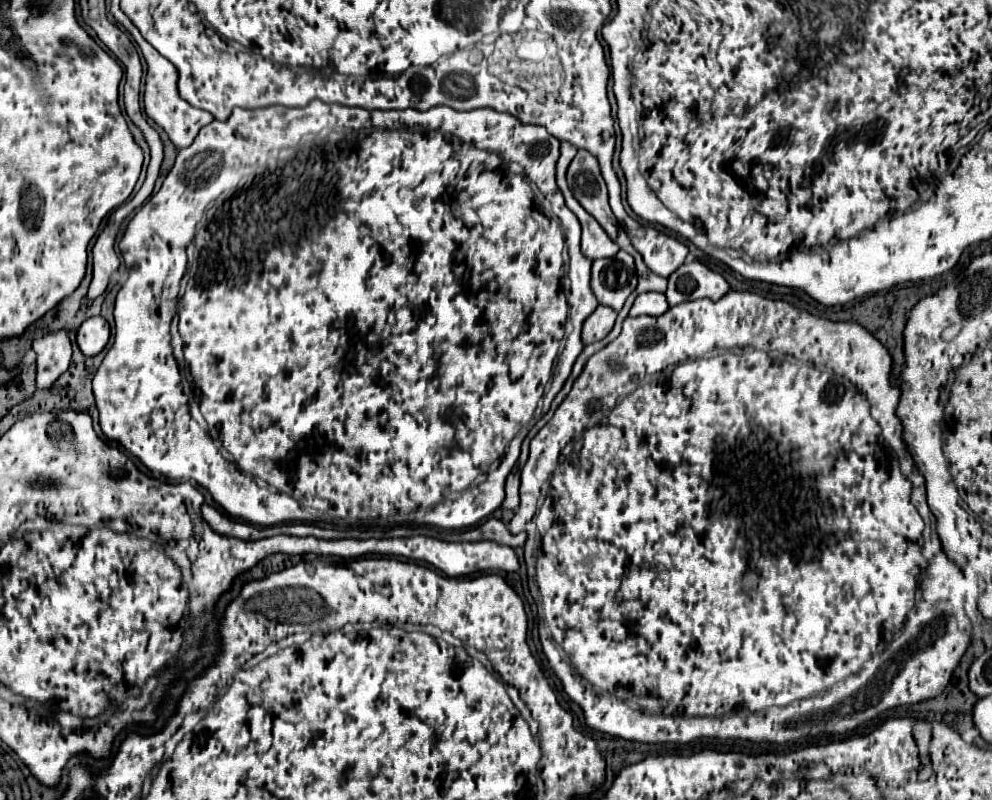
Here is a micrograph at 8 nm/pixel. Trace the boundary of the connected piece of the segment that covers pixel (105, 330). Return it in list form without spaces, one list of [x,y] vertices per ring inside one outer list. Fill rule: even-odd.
[[[103,316],[87,318],[77,330],[77,344],[85,356],[97,356],[109,342],[109,324]]]

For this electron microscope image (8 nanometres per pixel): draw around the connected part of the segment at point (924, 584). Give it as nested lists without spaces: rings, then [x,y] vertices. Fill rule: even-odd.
[[[731,290],[731,292],[729,292],[729,294],[725,294],[725,296],[723,296],[723,298],[721,298],[721,300],[717,300],[717,302],[713,302],[713,300],[695,300],[695,302],[683,302],[683,304],[679,304],[679,306],[673,306],[673,308],[669,308],[669,310],[667,310],[667,312],[665,312],[665,314],[663,314],[663,316],[657,316],[657,318],[655,318],[655,316],[637,316],[637,318],[631,318],[631,316],[627,316],[627,318],[625,318],[625,322],[623,322],[623,330],[621,330],[621,334],[619,334],[619,336],[617,336],[617,338],[615,338],[615,340],[613,340],[613,342],[611,342],[611,344],[609,344],[609,346],[605,346],[605,348],[603,348],[603,350],[599,350],[599,352],[597,352],[597,354],[595,354],[595,356],[591,356],[591,358],[589,358],[589,362],[587,362],[587,364],[585,364],[585,368],[583,368],[583,372],[581,372],[581,376],[579,376],[579,378],[577,378],[577,380],[575,380],[575,384],[573,384],[573,388],[571,388],[571,392],[569,392],[569,396],[567,396],[567,398],[565,398],[565,400],[563,400],[563,404],[561,404],[561,406],[559,406],[559,408],[557,408],[557,412],[555,412],[555,414],[553,414],[553,418],[551,418],[551,420],[549,420],[549,422],[547,422],[547,424],[545,424],[545,426],[543,426],[543,428],[541,428],[541,430],[539,430],[539,434],[537,434],[537,436],[535,436],[535,438],[533,438],[533,440],[531,440],[531,454],[529,454],[529,460],[527,460],[527,464],[525,464],[525,466],[523,466],[523,470],[521,470],[521,504],[519,504],[519,508],[517,508],[517,512],[515,512],[515,516],[513,516],[513,520],[511,520],[511,522],[509,522],[509,530],[511,530],[511,532],[527,532],[527,536],[529,536],[529,538],[527,538],[527,542],[525,542],[525,562],[527,562],[527,574],[529,574],[529,582],[535,582],[535,562],[537,562],[537,584],[539,584],[539,590],[541,590],[541,596],[543,596],[543,604],[545,604],[545,618],[547,618],[547,626],[549,626],[549,630],[551,630],[551,632],[545,632],[545,628],[541,628],[541,632],[539,632],[539,634],[541,634],[541,642],[543,642],[543,652],[545,652],[545,656],[547,656],[547,658],[549,658],[549,664],[551,664],[551,668],[553,668],[553,670],[555,670],[555,674],[557,674],[557,676],[559,676],[559,678],[561,678],[561,682],[563,682],[563,688],[565,688],[565,692],[567,692],[567,694],[569,694],[569,698],[571,698],[571,700],[575,700],[575,702],[577,702],[577,704],[579,704],[579,706],[581,706],[581,708],[583,708],[583,712],[585,712],[585,720],[587,720],[587,724],[589,724],[589,726],[591,726],[591,728],[595,728],[595,730],[599,730],[599,732],[605,732],[605,734],[611,734],[611,736],[619,736],[619,738],[625,738],[625,740],[639,740],[639,742],[651,742],[651,744],[657,744],[657,742],[691,742],[691,740],[695,740],[695,738],[743,738],[743,740],[751,740],[751,742],[777,742],[777,744],[783,744],[783,742],[789,742],[789,740],[797,740],[797,738],[801,738],[801,736],[807,736],[807,734],[821,734],[821,732],[823,732],[823,730],[825,730],[825,732],[829,732],[829,734],[837,734],[837,732],[847,732],[847,730],[853,730],[853,728],[857,728],[857,726],[859,726],[859,724],[863,724],[863,722],[865,722],[865,720],[871,720],[871,718],[873,718],[873,716],[877,716],[877,714],[879,714],[879,712],[883,712],[883,710],[889,710],[889,708],[895,708],[895,706],[903,706],[903,704],[915,704],[915,702],[921,702],[921,700],[929,700],[929,698],[935,698],[935,696],[937,696],[937,694],[941,694],[941,692],[943,692],[943,690],[945,690],[945,686],[947,686],[947,684],[949,684],[949,680],[951,680],[951,674],[953,674],[953,670],[955,670],[955,666],[957,666],[957,664],[959,664],[959,660],[961,660],[961,656],[963,656],[963,652],[965,652],[965,650],[967,650],[967,648],[965,648],[965,642],[967,642],[967,640],[971,640],[971,622],[969,622],[969,618],[967,618],[967,616],[965,616],[965,608],[963,608],[963,598],[965,598],[965,586],[963,586],[963,574],[961,574],[961,570],[959,570],[959,568],[957,568],[957,566],[955,566],[955,564],[953,564],[953,562],[951,562],[951,560],[947,560],[947,556],[945,556],[945,554],[943,554],[943,550],[941,550],[941,544],[939,544],[939,538],[937,538],[937,532],[935,532],[935,516],[933,516],[933,514],[931,514],[931,510],[929,510],[929,508],[927,508],[927,502],[925,502],[925,480],[923,480],[923,476],[921,476],[921,474],[919,474],[919,472],[917,472],[917,470],[915,470],[915,464],[913,464],[913,458],[911,458],[911,456],[909,456],[909,452],[907,452],[907,450],[905,450],[905,444],[903,444],[903,440],[901,440],[901,422],[899,422],[899,418],[897,418],[897,416],[895,416],[895,408],[897,408],[897,402],[899,402],[899,388],[895,388],[895,386],[891,386],[891,384],[889,384],[889,372],[891,372],[891,356],[889,356],[889,352],[887,352],[887,350],[885,350],[885,348],[883,348],[883,346],[881,346],[881,342],[879,342],[879,340],[877,340],[877,338],[873,338],[873,336],[871,336],[871,334],[869,334],[869,332],[867,332],[867,330],[865,330],[865,328],[863,328],[863,326],[861,326],[861,324],[857,324],[857,322],[831,322],[831,320],[825,320],[825,318],[817,318],[817,316],[813,316],[813,314],[809,314],[809,312],[801,312],[801,310],[795,310],[795,308],[793,308],[793,306],[789,306],[789,304],[787,304],[787,302],[779,302],[779,300],[767,300],[767,298],[761,298],[761,296],[759,296],[759,294],[753,294],[753,292],[737,292],[737,290]],[[757,350],[763,350],[763,352],[773,352],[773,354],[775,354],[775,352],[781,352],[781,354],[785,354],[785,356],[789,356],[789,358],[793,358],[793,360],[797,360],[797,362],[783,362],[783,360],[781,360],[781,358],[775,358],[775,356],[773,356],[773,358],[769,358],[769,356],[763,356],[763,354],[759,354],[759,356],[755,356],[755,354],[757,354]],[[811,364],[815,364],[815,366],[825,366],[825,368],[831,368],[831,370],[833,370],[833,372],[835,372],[835,374],[837,374],[837,376],[835,376],[835,374],[831,374],[831,370],[815,370],[815,366],[811,366]],[[641,374],[651,374],[651,378],[647,378],[647,382],[641,382]],[[881,434],[883,434],[883,438],[885,438],[885,442],[887,442],[887,444],[889,444],[889,446],[891,446],[891,448],[893,448],[893,452],[895,452],[895,454],[897,454],[897,458],[899,458],[899,462],[895,462],[895,458],[893,458],[893,454],[891,454],[891,450],[889,450],[889,448],[887,448],[887,452],[885,452],[885,442],[883,442],[883,438],[881,438]],[[565,446],[573,446],[573,450],[569,450],[569,452],[567,452],[567,454],[565,454]],[[549,478],[551,478],[551,492],[549,492],[549,498],[547,498],[547,500],[545,500],[545,504],[543,504],[543,508],[541,508],[541,510],[539,510],[539,514],[537,514],[537,516],[535,516],[535,512],[537,512],[537,500],[539,500],[539,492],[541,492],[541,488],[543,488],[543,484],[547,484],[547,482],[549,482]],[[585,538],[587,538],[587,540],[589,540],[589,538],[591,538],[591,540],[593,540],[593,538],[595,538],[595,544],[587,544],[587,546],[585,546]],[[923,570],[925,570],[925,576],[923,576],[923,578],[925,578],[925,580],[921,580],[921,588],[919,588],[919,600],[917,600],[917,602],[915,602],[915,592],[917,592],[917,580],[919,580],[919,576],[921,576],[921,574],[923,574]],[[583,680],[587,680],[587,682],[589,682],[589,686],[585,686],[585,684],[583,684]]]

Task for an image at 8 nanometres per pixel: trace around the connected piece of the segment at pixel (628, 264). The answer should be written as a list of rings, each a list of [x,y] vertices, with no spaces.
[[[619,250],[611,258],[601,258],[593,262],[591,272],[591,290],[599,304],[611,306],[613,310],[621,310],[629,294],[637,286],[637,272],[633,264],[633,256]]]

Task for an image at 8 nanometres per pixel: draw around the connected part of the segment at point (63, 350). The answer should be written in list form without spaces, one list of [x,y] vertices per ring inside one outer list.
[[[67,330],[47,332],[33,340],[37,354],[37,388],[49,388],[71,362],[71,342]]]

